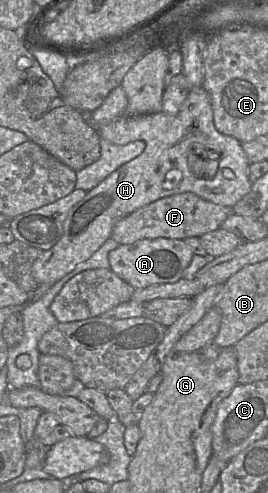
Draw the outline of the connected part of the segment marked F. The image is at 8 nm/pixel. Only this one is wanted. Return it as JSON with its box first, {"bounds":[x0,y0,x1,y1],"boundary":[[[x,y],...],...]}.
{"bounds":[111,192,233,245],"boundary":[[[192,192],[174,194],[151,202],[119,220],[113,227],[111,238],[123,245],[134,243],[140,239],[184,240],[189,237],[200,237],[218,229],[233,213],[232,208],[215,204]]]}

